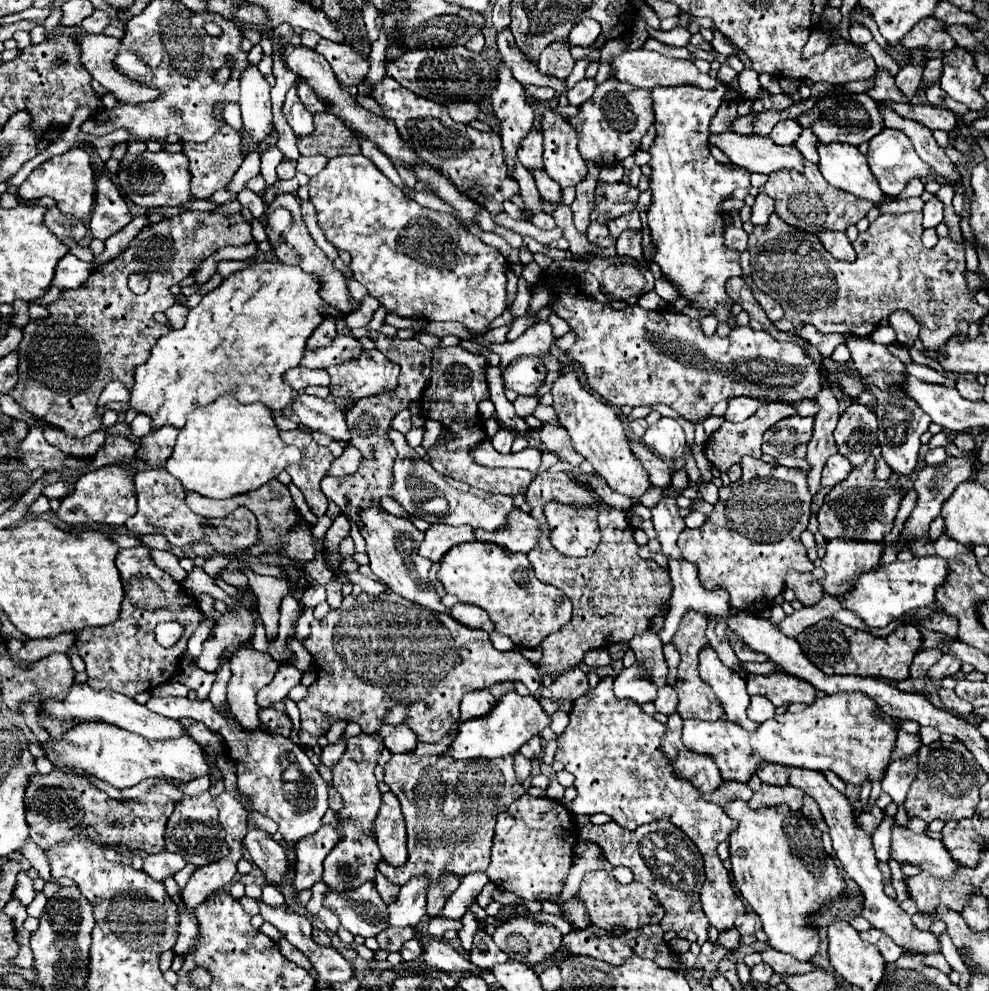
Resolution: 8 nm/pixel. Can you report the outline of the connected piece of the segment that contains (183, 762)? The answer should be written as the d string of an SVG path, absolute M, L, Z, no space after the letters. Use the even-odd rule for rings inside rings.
M80 724L62 740L42 744L46 750L46 758L62 770L70 770L78 776L92 774L118 790L140 784L148 778L174 778L182 782L190 782L194 778L208 774L208 764L202 758L202 748L190 738L182 736L176 740L144 740L134 732L116 728L112 724Z

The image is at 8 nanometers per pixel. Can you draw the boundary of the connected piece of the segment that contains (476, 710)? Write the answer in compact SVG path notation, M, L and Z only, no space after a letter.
M488 690L468 692L462 698L462 706L460 706L462 720L472 720L472 718L486 716L494 706L496 706L496 698Z

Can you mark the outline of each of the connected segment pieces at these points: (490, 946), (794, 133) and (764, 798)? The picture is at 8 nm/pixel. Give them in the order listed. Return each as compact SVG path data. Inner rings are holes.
M476 932L472 952L470 952L472 964L476 964L480 968L492 968L494 964L502 964L506 960L508 960L508 956L494 944L494 940L488 934Z
M782 120L780 124L776 124L774 128L772 128L772 132L770 132L770 138L772 138L772 142L776 142L776 144L794 144L796 140L798 140L798 136L800 136L800 124L796 122L796 120Z
M762 784L762 788L754 794L754 798L748 804L752 810L788 804L788 808L792 812L796 812L802 804L802 796L804 796L804 792L794 786L766 786L766 784Z

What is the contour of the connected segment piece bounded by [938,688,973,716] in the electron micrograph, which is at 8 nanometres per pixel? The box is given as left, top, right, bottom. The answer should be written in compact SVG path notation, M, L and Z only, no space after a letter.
M940 688L938 694L940 700L942 700L942 704L944 704L948 710L952 710L952 712L956 712L956 714L960 714L960 716L968 716L968 714L972 714L972 704L960 700L954 689Z

